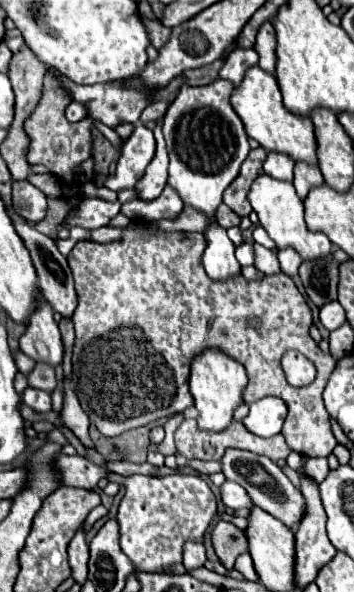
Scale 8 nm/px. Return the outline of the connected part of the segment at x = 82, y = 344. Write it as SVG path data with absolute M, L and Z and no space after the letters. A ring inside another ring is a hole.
M136 220L126 226L120 240L106 244L84 240L78 242L68 254L68 266L74 274L80 300L72 318L76 330L72 370L84 372L72 378L80 388L74 392L80 398L80 404L90 422L96 424L102 436L114 438L122 432L186 410L192 358L204 348L220 348L246 368L248 385L243 392L244 403L252 404L252 400L264 396L278 396L286 402L288 416L286 426L282 428L282 436L286 438L290 450L304 458L330 456L336 446L336 438L330 428L330 416L322 404L322 390L326 386L326 378L336 366L336 358L330 352L322 352L308 336L312 314L304 296L298 292L292 278L282 272L264 276L260 280L246 280L242 274L238 274L238 278L214 282L202 266L204 248L206 238L200 232L150 232ZM286 350L298 350L316 364L318 376L310 386L292 388L286 382L280 366L280 358Z

